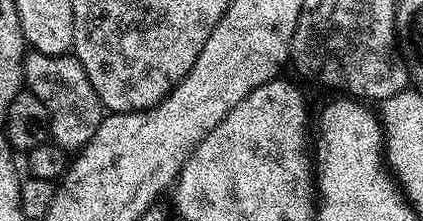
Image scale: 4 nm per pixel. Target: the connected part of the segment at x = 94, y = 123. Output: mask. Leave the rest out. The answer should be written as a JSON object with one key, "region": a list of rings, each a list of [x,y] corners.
{"region":[[[34,51],[25,54],[24,88],[47,107],[52,140],[66,151],[80,151],[95,135],[103,116],[99,95],[91,87],[87,73],[73,55],[59,56]]]}

